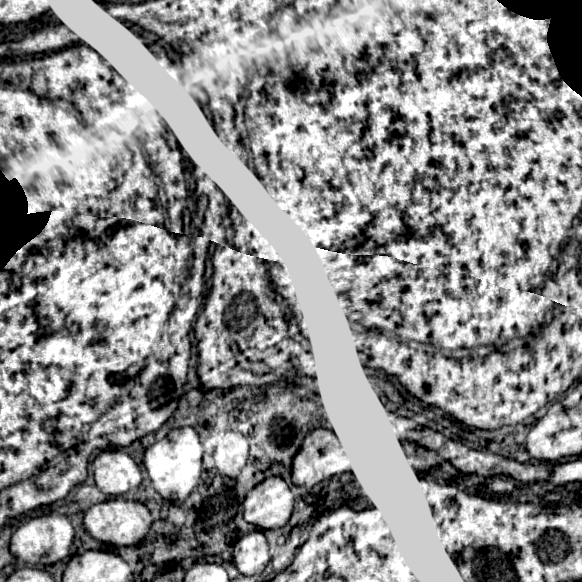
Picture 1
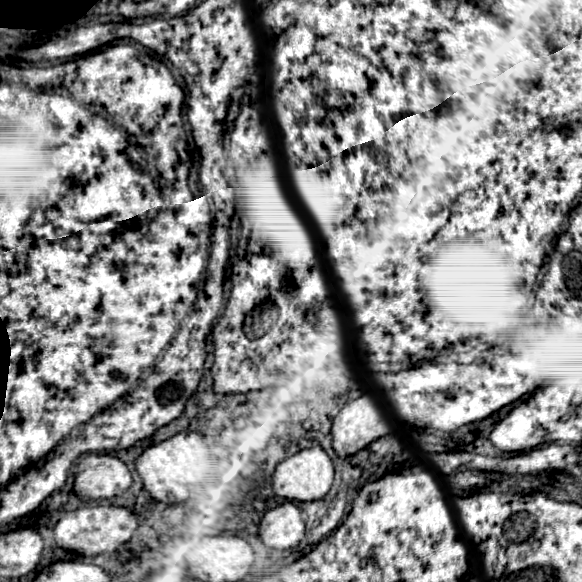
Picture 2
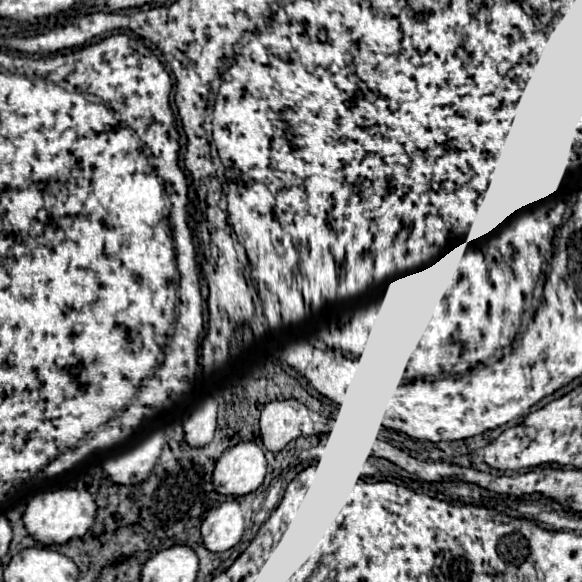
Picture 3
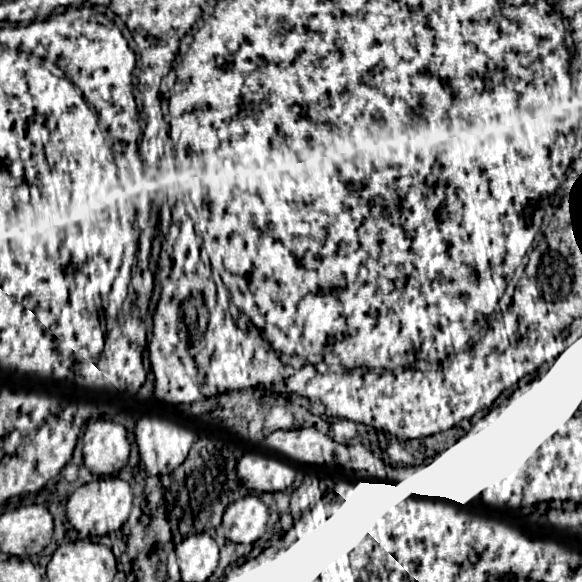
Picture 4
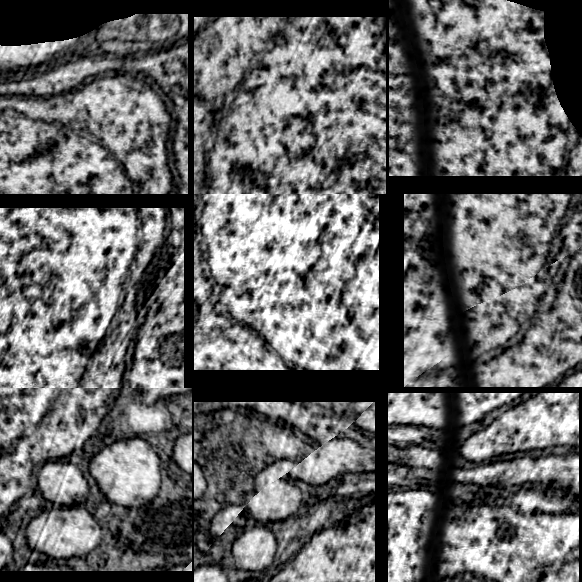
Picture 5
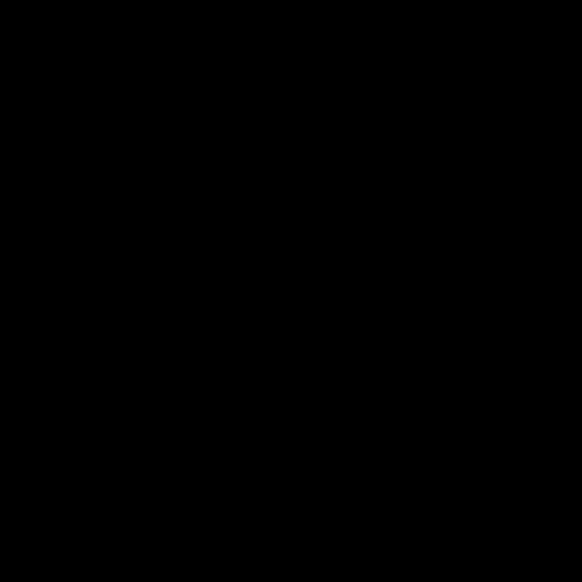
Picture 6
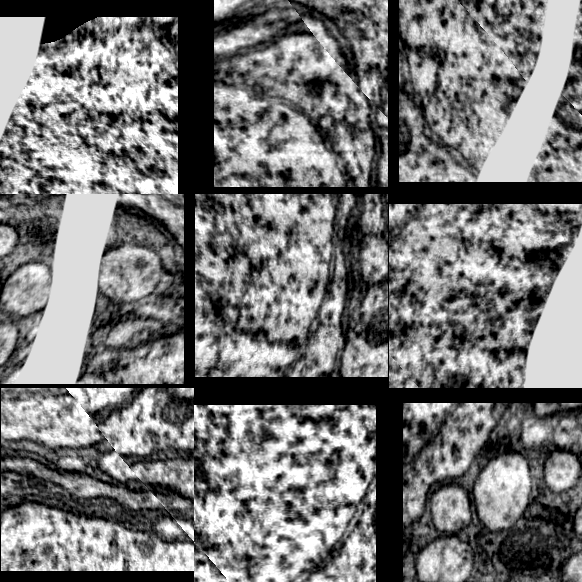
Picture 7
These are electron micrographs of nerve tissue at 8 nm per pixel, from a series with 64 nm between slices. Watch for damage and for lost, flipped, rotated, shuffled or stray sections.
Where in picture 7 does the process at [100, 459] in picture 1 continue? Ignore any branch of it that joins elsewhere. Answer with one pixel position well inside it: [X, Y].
[451, 509]

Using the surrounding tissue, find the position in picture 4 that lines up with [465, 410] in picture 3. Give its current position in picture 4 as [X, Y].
[443, 396]

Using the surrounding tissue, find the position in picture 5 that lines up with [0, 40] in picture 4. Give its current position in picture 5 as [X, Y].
[28, 108]

